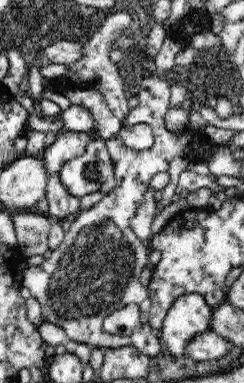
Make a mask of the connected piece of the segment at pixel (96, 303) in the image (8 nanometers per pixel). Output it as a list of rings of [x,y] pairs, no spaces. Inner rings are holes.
[[[167,34],[155,57],[155,74],[141,81],[139,103],[129,111],[125,119],[125,123],[130,125],[151,125],[154,143],[148,149],[136,151],[126,147],[118,137],[106,141],[110,159],[114,161],[115,186],[94,206],[81,210],[49,259],[23,271],[22,286],[29,289],[31,297],[39,301],[44,321],[64,328],[69,339],[85,343],[89,347],[112,349],[133,345],[149,358],[156,358],[163,346],[159,334],[148,321],[150,292],[140,282],[142,269],[149,265],[149,244],[133,232],[130,222],[138,207],[144,203],[150,177],[160,171],[168,171],[176,156],[188,155],[192,151],[192,136],[202,136],[203,133],[202,128],[191,125],[186,131],[170,131],[166,125],[165,117],[172,95],[170,85],[163,77],[165,70],[170,70],[175,65],[174,58],[181,49],[182,43],[174,35]],[[128,303],[135,303],[141,309],[139,323],[132,335],[112,335],[104,330],[104,319]]]

